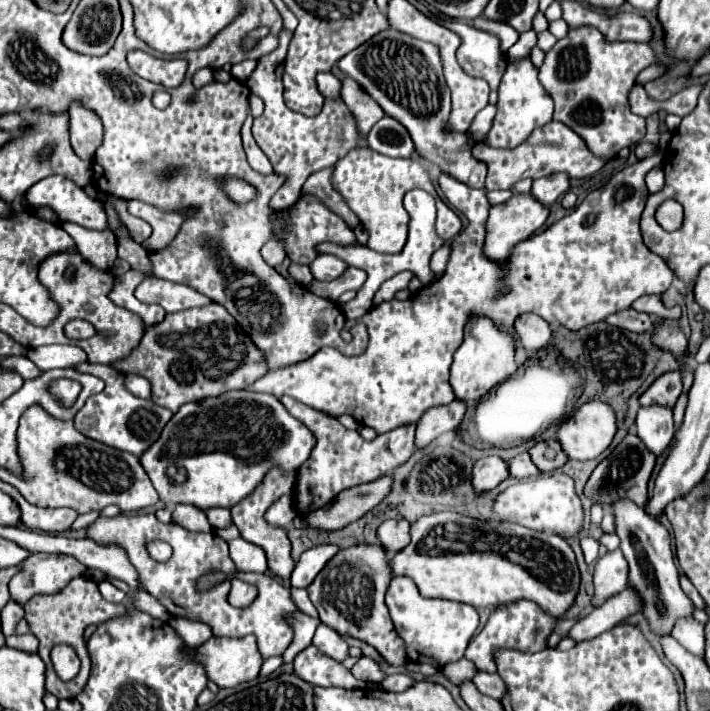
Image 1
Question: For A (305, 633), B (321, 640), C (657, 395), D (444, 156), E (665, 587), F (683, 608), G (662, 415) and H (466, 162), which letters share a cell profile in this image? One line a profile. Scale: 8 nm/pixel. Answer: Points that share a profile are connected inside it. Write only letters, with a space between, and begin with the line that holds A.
A
B
C
D H
E F
G

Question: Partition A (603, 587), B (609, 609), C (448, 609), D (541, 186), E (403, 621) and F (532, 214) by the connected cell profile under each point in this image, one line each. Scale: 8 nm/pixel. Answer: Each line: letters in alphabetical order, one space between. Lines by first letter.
A
B
C E
D
F

